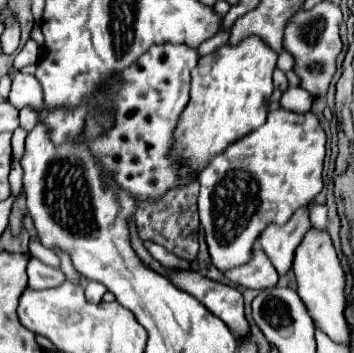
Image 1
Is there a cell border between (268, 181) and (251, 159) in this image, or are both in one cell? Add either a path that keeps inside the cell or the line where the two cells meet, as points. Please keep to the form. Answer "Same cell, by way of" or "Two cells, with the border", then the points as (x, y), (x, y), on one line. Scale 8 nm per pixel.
Same cell, by way of (263, 177)

